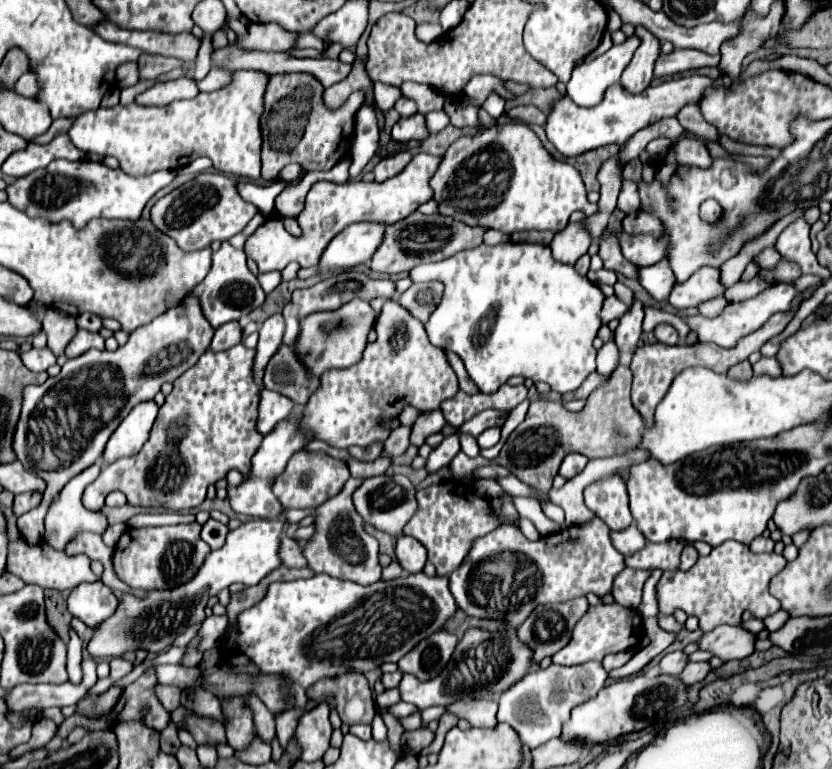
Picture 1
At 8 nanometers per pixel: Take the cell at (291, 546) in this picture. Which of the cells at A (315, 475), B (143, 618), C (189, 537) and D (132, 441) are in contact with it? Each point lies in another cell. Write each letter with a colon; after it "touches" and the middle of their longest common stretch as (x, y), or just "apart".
A: apart
B: touches (278, 555)
C: apart
D: apart

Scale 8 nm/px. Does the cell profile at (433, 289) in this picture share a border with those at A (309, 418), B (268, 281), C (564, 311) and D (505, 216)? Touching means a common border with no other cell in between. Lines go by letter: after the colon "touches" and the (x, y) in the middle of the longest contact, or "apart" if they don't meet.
A: touches (409, 311)
B: apart
C: touches (441, 297)
D: apart

